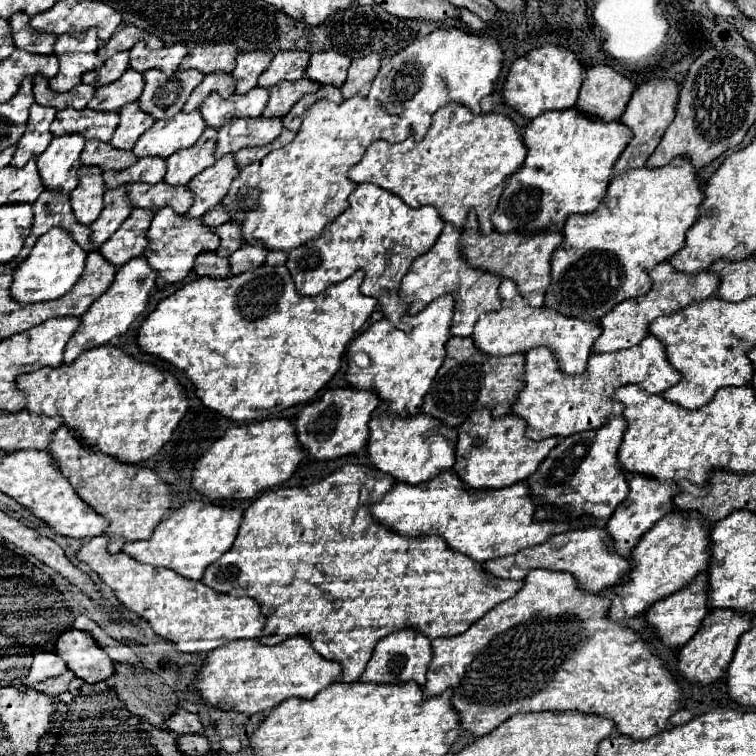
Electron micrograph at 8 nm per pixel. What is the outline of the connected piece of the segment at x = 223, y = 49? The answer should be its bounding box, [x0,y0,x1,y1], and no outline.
[180,43,238,73]

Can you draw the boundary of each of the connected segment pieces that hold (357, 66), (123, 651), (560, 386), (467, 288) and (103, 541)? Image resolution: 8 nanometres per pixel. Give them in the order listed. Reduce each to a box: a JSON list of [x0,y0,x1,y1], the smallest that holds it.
[[342,53,380,99],[108,643,142,663],[512,335,682,441],[400,223,502,337],[78,535,266,653]]

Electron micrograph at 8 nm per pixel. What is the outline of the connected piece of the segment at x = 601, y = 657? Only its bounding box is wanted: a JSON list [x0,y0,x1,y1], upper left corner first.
[424,569,684,739]

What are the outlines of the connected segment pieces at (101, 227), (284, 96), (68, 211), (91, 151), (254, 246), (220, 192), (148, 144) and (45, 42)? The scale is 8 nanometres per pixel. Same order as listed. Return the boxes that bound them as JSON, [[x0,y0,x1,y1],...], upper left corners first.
[[92,185,132,247],[264,79,318,117],[24,189,76,251],[80,139,138,169],[230,243,268,275],[186,155,240,217],[132,111,206,157],[10,11,58,55]]

